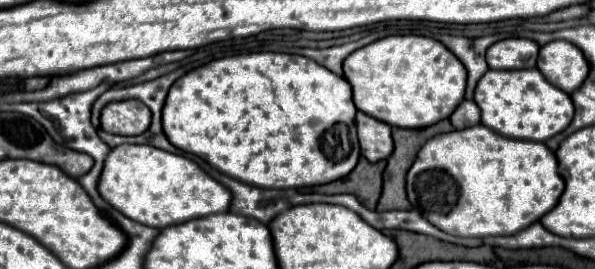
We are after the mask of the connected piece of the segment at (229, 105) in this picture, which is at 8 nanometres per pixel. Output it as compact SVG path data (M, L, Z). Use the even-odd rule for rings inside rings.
M258 52L258 54L242 54L242 56L228 56L228 58L212 60L210 64L200 66L196 70L190 70L182 78L178 78L168 92L164 112L162 112L162 126L164 126L164 134L168 136L168 140L176 148L190 152L198 158L204 158L212 168L220 170L222 174L232 176L240 182L248 182L252 186L264 186L264 188L278 186L278 188L284 190L284 188L304 188L304 186L328 184L328 182L340 180L348 172L352 172L352 168L356 166L356 162L360 158L360 146L358 146L358 138L356 138L354 116L356 116L356 106L352 102L352 90L350 90L350 84L348 84L346 78L332 74L328 68L324 68L318 62L312 62L310 58L304 58L304 56Z

